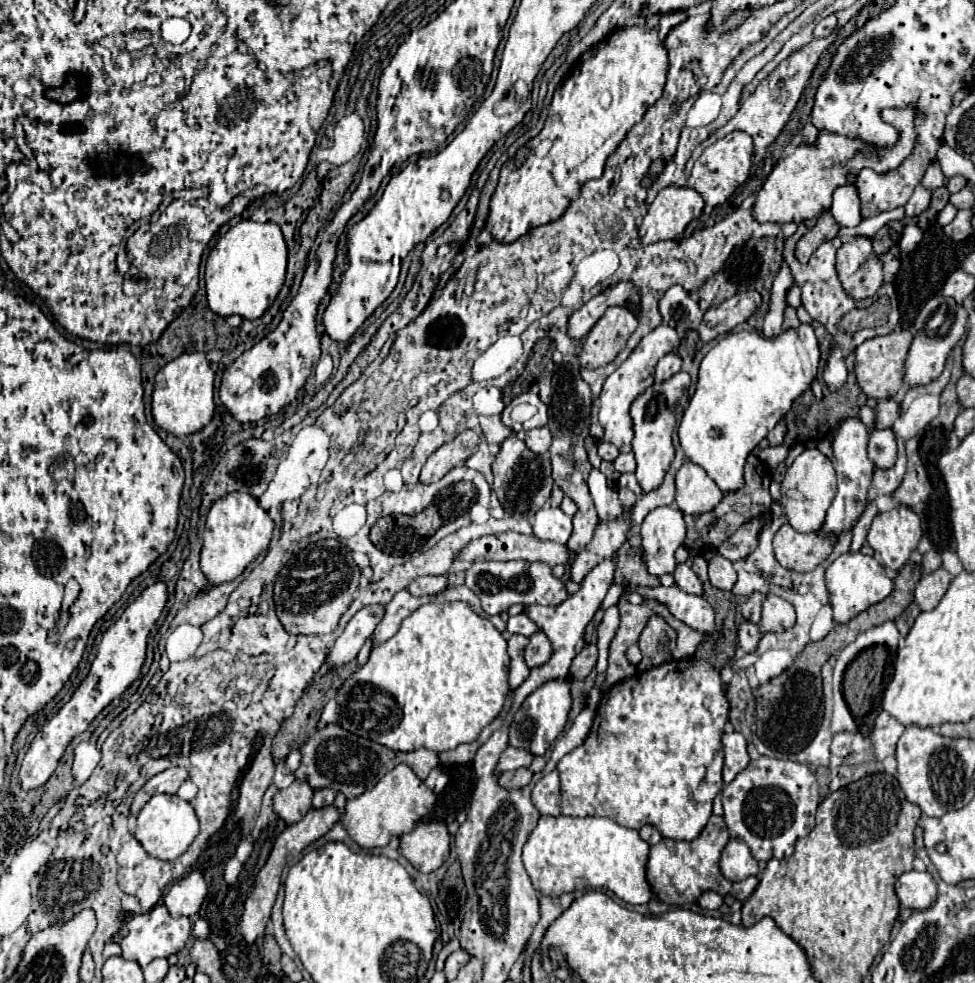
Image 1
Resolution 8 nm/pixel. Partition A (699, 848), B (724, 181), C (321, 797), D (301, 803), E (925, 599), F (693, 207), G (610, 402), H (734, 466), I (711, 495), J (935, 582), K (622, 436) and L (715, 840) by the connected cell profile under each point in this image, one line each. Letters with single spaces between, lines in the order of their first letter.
A L
B
C
D
E J
F
G K
H
I

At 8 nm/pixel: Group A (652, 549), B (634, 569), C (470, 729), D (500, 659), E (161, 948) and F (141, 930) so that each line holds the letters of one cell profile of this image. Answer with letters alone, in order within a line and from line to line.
A
B
C D
E F

